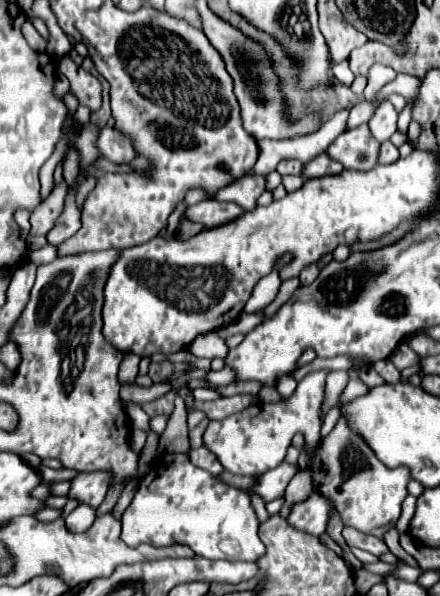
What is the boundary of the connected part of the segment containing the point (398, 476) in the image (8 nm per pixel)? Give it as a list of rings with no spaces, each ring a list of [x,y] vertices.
[[[344,415],[338,419],[330,435],[310,451],[308,469],[314,489],[334,501],[344,527],[354,527],[374,537],[382,537],[388,529],[394,527],[400,515],[402,499],[408,495],[406,485],[412,479],[408,467],[388,469],[374,455],[362,435],[352,431]]]

